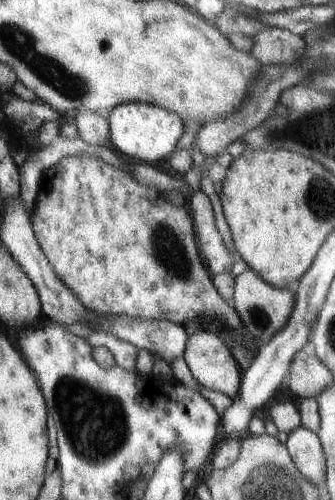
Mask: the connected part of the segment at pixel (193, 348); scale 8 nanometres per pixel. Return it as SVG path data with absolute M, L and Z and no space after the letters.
M207 330L191 335L184 359L192 375L201 385L213 389L213 391L225 393L234 401L240 397L245 372L237 361L236 355L232 352L229 343L223 337Z

